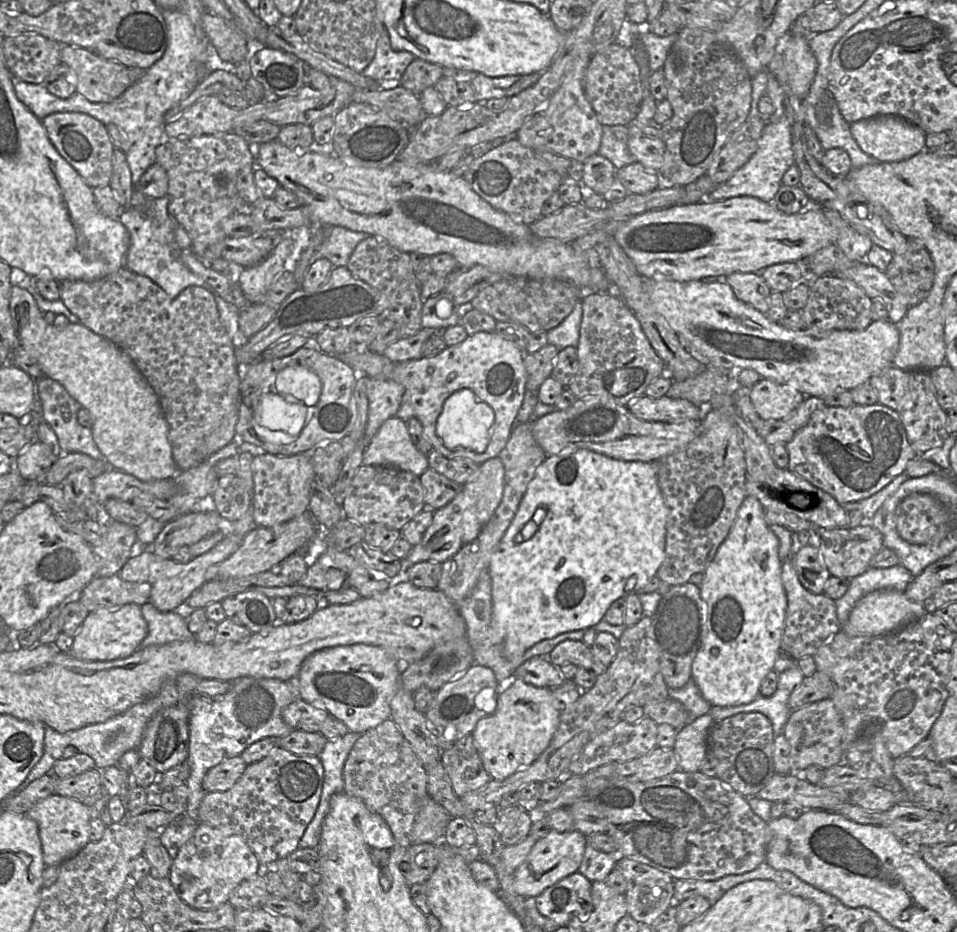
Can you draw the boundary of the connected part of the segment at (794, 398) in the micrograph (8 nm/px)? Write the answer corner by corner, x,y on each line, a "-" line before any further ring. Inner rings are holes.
761,378
748,389
755,411
762,420
780,420
804,400
805,395
792,384
780,384

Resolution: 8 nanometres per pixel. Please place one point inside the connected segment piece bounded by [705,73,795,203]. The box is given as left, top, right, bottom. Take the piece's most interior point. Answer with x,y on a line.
761,177

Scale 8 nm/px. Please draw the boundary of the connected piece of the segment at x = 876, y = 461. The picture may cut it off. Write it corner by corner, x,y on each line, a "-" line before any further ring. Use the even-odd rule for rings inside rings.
882,404
874,405
852,405
850,407
838,407
838,406
824,406
821,409
815,410
805,426
803,426
794,437
786,444
787,451
789,453
789,463
787,468
807,480
812,485
830,494
840,505
849,502
855,502
868,498
885,486
887,486
895,477
906,471
906,467
909,461
919,456
915,450
911,447
908,437
902,423
899,412
893,410

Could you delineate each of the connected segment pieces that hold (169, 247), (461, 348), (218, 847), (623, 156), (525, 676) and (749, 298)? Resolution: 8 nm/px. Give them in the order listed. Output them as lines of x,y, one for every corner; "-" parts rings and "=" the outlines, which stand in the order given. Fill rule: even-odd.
165,196
153,201
147,200
145,208
129,207
122,210
118,220
130,234
125,266
132,272
151,279
172,299
189,286
206,288
215,298
221,321
229,337
233,342
238,342
240,309
227,302
211,285
193,273
178,257
178,252
183,249
179,248
175,242
175,227
178,223
168,212
169,201
170,197
=
479,331
468,335
459,344
445,347
435,356
422,356
402,362
392,361
382,353
374,352
365,346
356,346
347,353
334,356
349,364
358,375
388,378
402,384
405,396
415,411
415,417
423,427
424,436
432,447
447,458
466,458
478,465
498,457
506,446
516,426
516,416
526,391
527,371
524,366
524,353
496,331
-
462,388
471,389
481,401
490,405
495,413
488,446
480,453
467,449
448,449
436,435
437,418
445,400
=
199,822
193,835
172,860
169,879
187,905
195,909
212,909
227,903
232,891
259,871
259,860
241,836
225,834
=
603,125
598,153
610,160
616,169
637,161
628,147
628,125
=
533,656
517,667
514,675
536,687
558,687
566,681
559,667
550,661
=
734,272
726,277
726,282
740,301
751,305
763,314
767,313
771,289
760,273

